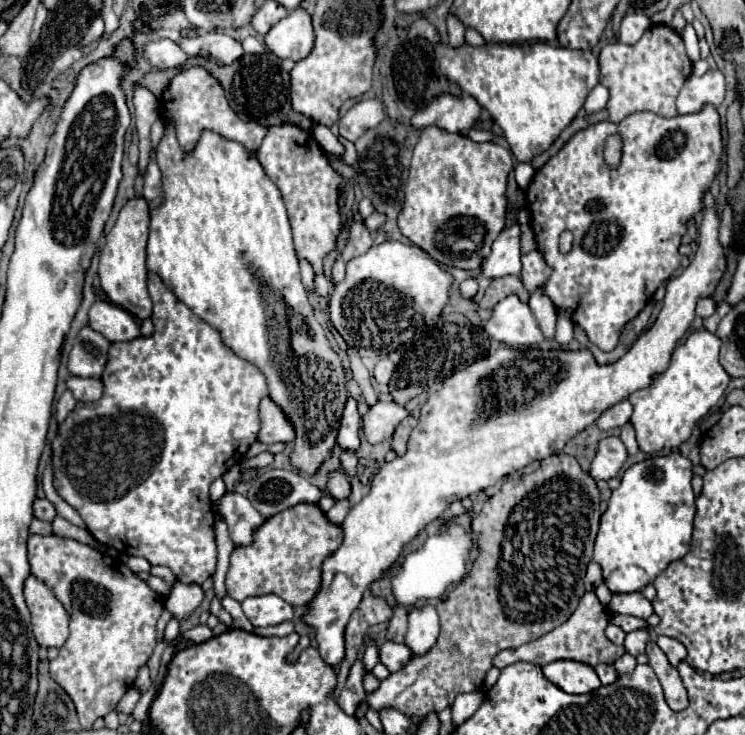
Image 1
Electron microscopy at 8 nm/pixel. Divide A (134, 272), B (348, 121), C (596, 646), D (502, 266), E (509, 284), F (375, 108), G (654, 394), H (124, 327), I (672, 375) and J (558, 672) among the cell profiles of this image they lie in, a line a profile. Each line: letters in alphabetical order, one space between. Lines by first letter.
A
B F
C
D
E
G I
H
J

